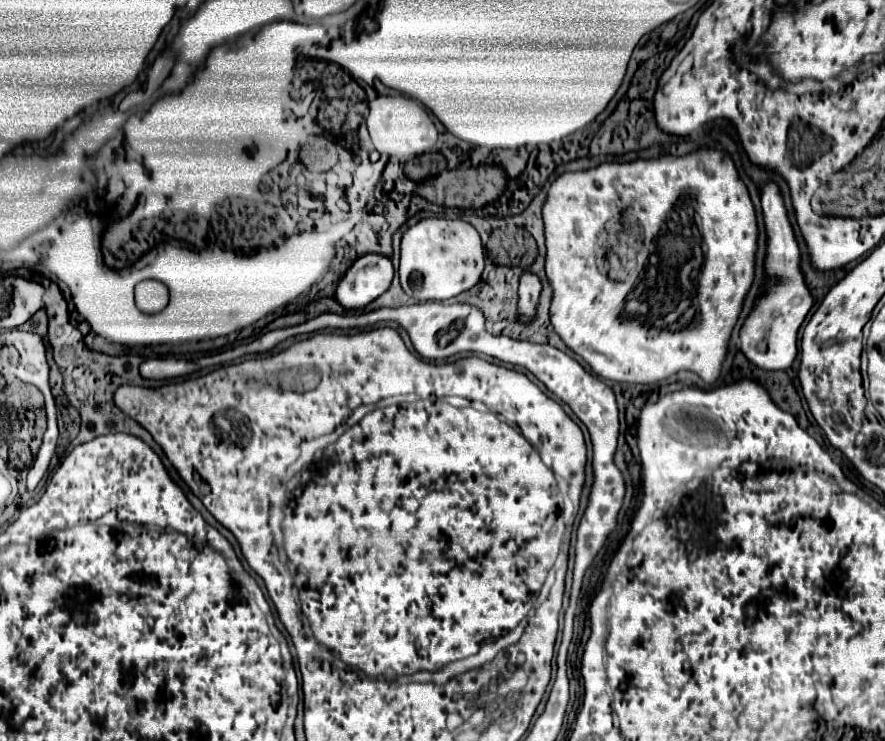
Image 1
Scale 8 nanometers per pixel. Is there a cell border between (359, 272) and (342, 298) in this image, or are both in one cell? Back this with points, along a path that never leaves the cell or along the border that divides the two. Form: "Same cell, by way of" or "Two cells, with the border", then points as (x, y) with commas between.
Same cell, by way of (355, 298)

